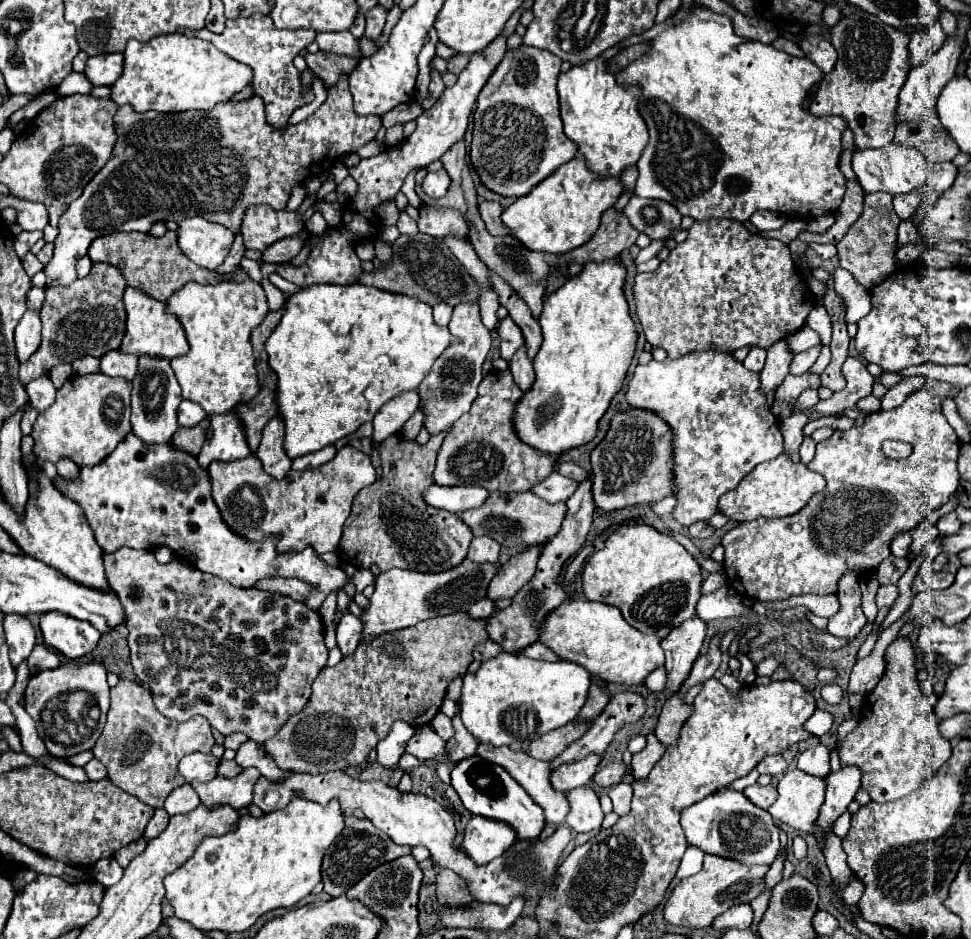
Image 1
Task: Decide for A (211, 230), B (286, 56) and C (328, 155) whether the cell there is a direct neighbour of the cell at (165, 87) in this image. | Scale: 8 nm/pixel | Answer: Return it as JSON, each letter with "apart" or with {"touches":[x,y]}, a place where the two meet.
{"A":"apart","B":{"touches":[221,52]},"C":{"touches":[171,113]}}

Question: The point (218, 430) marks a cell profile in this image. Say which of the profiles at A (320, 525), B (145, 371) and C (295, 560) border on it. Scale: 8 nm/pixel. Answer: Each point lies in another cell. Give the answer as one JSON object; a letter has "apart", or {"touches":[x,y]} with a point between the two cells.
{"A":{"touches":[227,461]},"B":"apart","C":{"touches":[199,465]}}

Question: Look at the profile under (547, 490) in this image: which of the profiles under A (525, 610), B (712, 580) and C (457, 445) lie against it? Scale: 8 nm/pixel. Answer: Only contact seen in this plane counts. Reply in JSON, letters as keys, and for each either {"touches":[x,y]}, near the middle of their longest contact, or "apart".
{"A":{"touches":[573,493]},"B":"apart","C":{"touches":[541,481]}}

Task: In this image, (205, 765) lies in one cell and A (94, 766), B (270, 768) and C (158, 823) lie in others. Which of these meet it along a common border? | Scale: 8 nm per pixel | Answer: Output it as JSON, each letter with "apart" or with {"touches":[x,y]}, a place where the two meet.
{"A":"apart","B":"apart","C":"apart"}

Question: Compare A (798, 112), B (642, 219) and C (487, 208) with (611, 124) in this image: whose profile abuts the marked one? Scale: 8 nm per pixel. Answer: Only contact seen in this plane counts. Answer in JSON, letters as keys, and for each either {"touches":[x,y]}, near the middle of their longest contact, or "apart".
{"A":{"touches":[638,113]},"B":"apart","C":"apart"}

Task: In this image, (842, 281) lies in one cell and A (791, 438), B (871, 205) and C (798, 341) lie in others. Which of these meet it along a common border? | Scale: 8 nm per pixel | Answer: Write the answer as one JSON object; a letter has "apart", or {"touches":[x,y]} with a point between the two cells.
{"A":"apart","B":{"touches":[853,277]},"C":"apart"}

